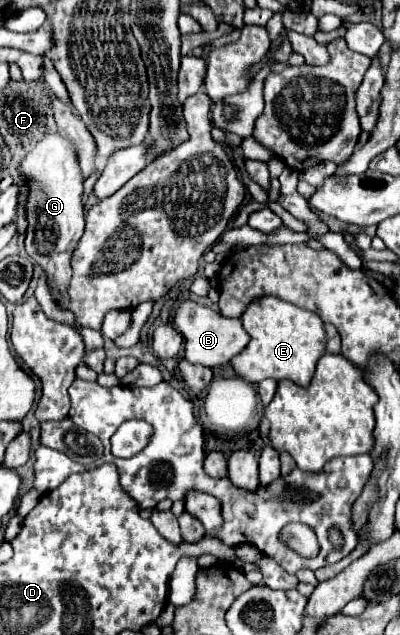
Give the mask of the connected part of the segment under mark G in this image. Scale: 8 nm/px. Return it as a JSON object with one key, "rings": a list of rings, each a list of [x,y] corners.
{"rings":[[[45,134],[43,140],[23,158],[19,164],[21,174],[25,176],[27,192],[27,236],[25,250],[27,254],[43,268],[49,278],[51,288],[61,292],[61,306],[65,306],[65,286],[69,284],[69,256],[73,254],[79,238],[83,236],[85,216],[83,216],[83,180],[75,146],[71,140],[59,134]]]}

